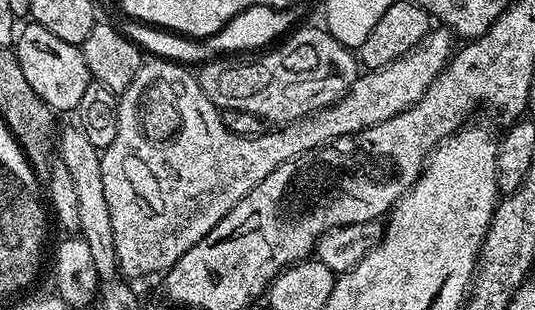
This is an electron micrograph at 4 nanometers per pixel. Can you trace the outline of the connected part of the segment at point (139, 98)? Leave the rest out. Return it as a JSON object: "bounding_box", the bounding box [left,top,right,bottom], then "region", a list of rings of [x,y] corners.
{"bounding_box":[100,29,454,281],"region":[[[447,29],[429,31],[428,36],[420,41],[414,49],[410,49],[410,53],[406,53],[401,59],[396,59],[382,68],[357,74],[352,88],[337,103],[331,103],[329,107],[323,107],[322,110],[315,111],[314,114],[307,115],[304,119],[295,119],[293,123],[281,126],[279,129],[265,130],[264,134],[258,137],[238,137],[238,133],[230,133],[230,129],[224,123],[221,108],[215,107],[210,101],[210,97],[206,97],[206,93],[200,87],[199,78],[193,72],[191,75],[188,72],[191,70],[187,66],[157,57],[151,60],[153,63],[141,62],[134,81],[130,81],[130,85],[119,96],[118,133],[114,137],[114,141],[110,141],[110,145],[100,156],[102,190],[106,192],[106,205],[110,205],[110,225],[114,225],[114,249],[118,253],[120,272],[132,281],[136,281],[139,275],[152,275],[155,271],[167,272],[168,268],[173,267],[180,260],[182,253],[186,253],[186,249],[198,245],[198,241],[202,241],[202,237],[206,237],[206,233],[210,233],[210,229],[214,229],[214,225],[218,225],[218,221],[222,221],[222,217],[226,217],[226,213],[230,213],[230,209],[234,209],[234,205],[238,205],[238,201],[242,201],[242,197],[246,197],[246,193],[250,193],[262,181],[266,181],[266,177],[270,177],[270,173],[274,173],[274,169],[278,169],[286,161],[298,158],[299,155],[305,155],[307,151],[328,146],[333,139],[341,139],[343,135],[355,135],[357,131],[364,131],[367,127],[373,127],[382,121],[390,121],[390,117],[410,109],[410,105],[418,102],[426,93],[426,89],[430,89],[430,85],[438,77],[438,73],[442,73],[445,63],[448,62],[454,51],[452,39],[454,40],[453,32]]]}

